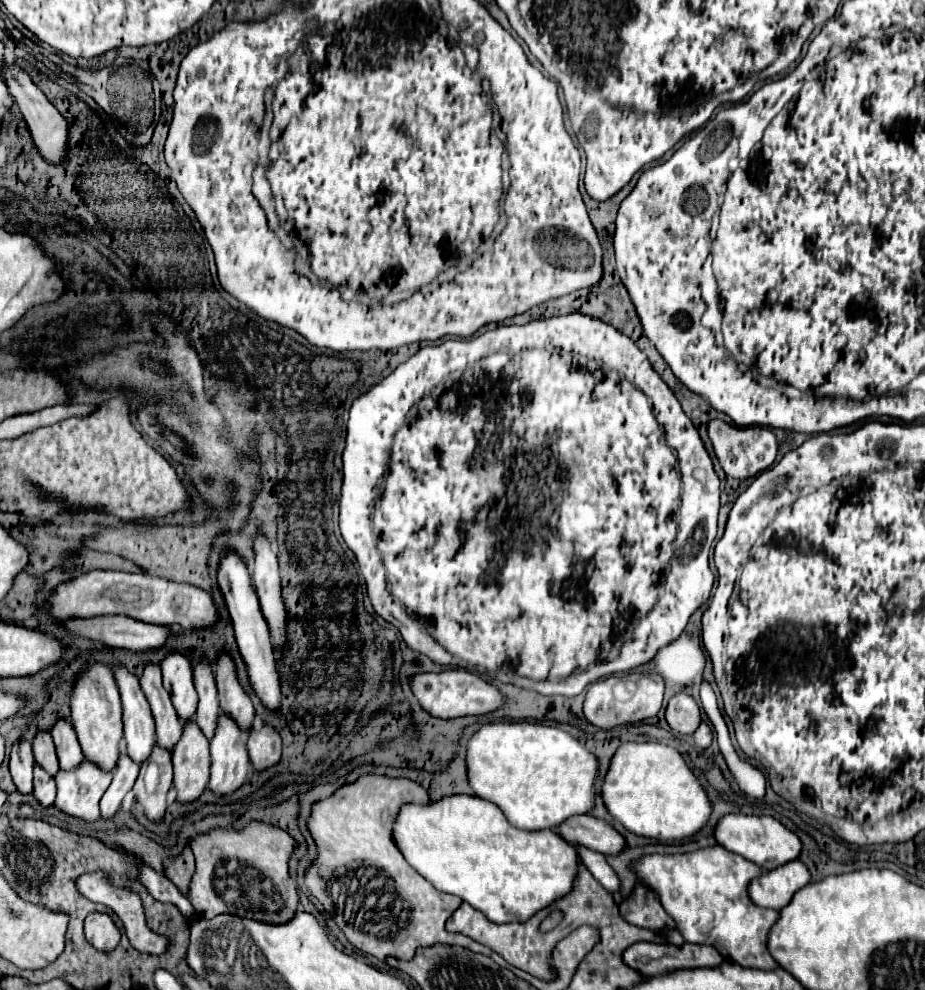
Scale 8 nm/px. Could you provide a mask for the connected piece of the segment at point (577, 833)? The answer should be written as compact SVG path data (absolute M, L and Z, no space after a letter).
M588 814L570 816L556 828L556 834L576 848L584 846L600 854L618 854L624 848L624 838L610 824Z

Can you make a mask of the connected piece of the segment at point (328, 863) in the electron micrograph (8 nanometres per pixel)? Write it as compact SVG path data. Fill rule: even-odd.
M364 774L356 782L340 786L332 796L314 802L308 830L316 842L318 856L304 874L310 896L314 896L324 906L324 912L336 920L354 948L380 960L386 956L410 960L416 948L440 942L486 954L500 966L512 968L502 956L472 938L446 932L444 922L462 900L438 892L430 882L422 880L422 876L406 864L398 848L394 848L388 826L404 802L426 804L430 798L426 790L410 778L378 774ZM380 814L388 814L388 822L384 822Z

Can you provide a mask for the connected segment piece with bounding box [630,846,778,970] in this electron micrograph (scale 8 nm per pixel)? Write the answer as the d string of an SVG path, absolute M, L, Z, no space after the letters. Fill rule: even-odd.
M706 846L698 848L696 852L684 854L644 854L638 860L632 860L630 868L644 884L648 884L660 896L664 910L676 922L676 930L682 934L686 942L714 946L726 960L734 960L736 964L748 968L778 968L778 964L774 964L772 956L766 952L766 932L770 930L770 924L778 920L778 912L752 904L746 894L748 882L762 874L762 870L754 862L734 852L728 852L722 846Z

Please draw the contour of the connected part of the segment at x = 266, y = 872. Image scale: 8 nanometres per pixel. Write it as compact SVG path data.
M252 820L242 830L214 828L206 834L198 834L190 840L190 848L196 856L198 870L190 880L188 898L194 912L200 912L202 918L214 918L228 912L270 924L282 924L282 920L294 916L298 894L290 876L286 894L288 856L294 848L294 840L284 830Z

